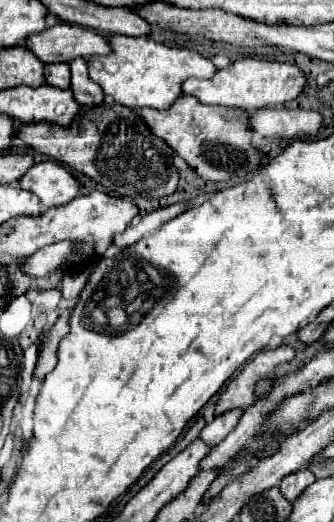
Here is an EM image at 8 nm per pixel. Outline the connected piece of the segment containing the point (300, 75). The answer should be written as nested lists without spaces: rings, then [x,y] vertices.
[[[246,57],[236,63],[232,63],[226,69],[216,71],[212,79],[200,81],[200,79],[186,79],[182,85],[182,91],[186,95],[194,95],[206,105],[222,105],[222,107],[240,107],[246,111],[264,109],[270,105],[284,105],[292,99],[296,99],[306,85],[306,73],[300,71],[292,63],[276,63],[266,59],[254,59]]]

